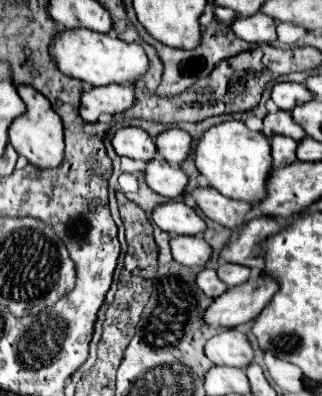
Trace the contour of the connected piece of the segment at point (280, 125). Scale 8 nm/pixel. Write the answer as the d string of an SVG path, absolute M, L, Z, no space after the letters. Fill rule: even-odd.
M276 110L276 112L268 112L264 118L264 134L268 138L280 134L280 136L290 136L294 140L304 140L306 132L292 120L292 114L286 110Z

